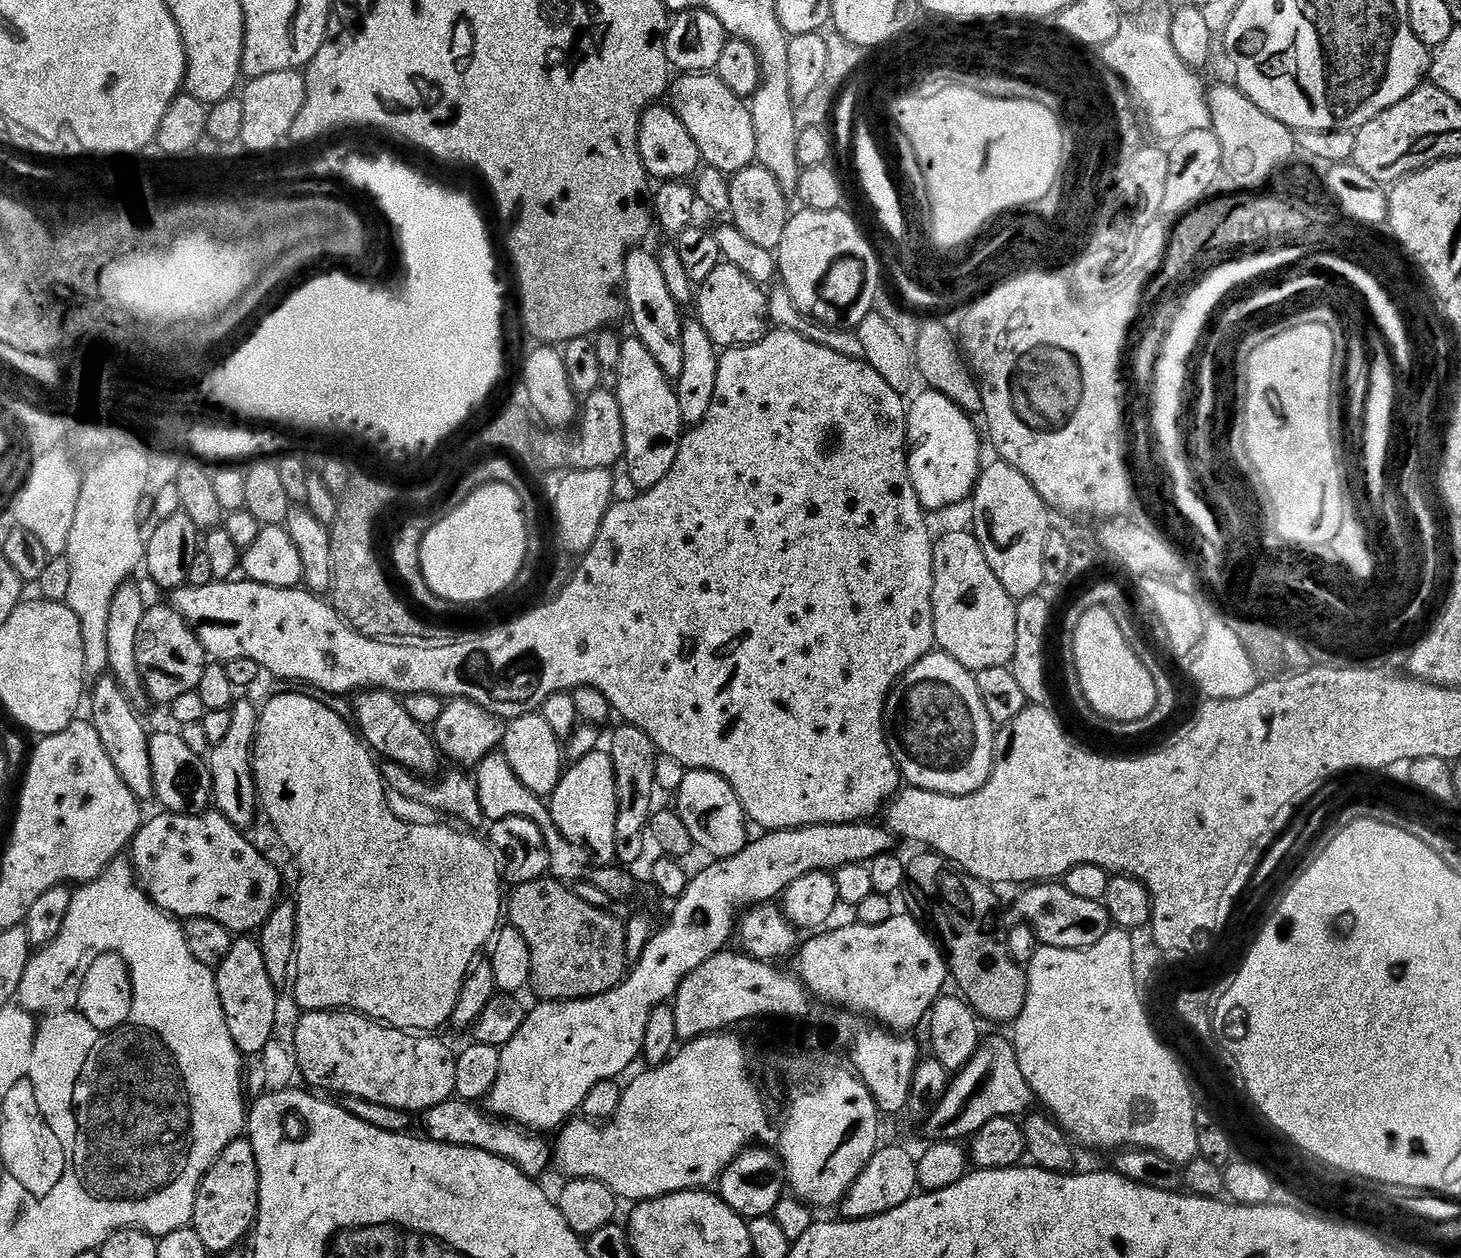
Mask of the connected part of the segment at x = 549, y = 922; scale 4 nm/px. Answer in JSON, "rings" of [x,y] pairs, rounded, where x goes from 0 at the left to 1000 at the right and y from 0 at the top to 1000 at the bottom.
{"rings":[[[373,698],[366,700],[366,701],[360,701],[359,703],[352,703],[350,707],[349,711],[346,715],[346,728],[349,731],[350,737],[355,738],[357,742],[357,746],[360,746],[360,752],[363,752],[363,771],[364,772],[364,778],[363,780],[363,788],[367,788],[370,791],[370,796],[373,795],[403,795],[407,792],[415,790],[418,787],[424,785],[427,777],[431,772],[431,764],[428,758],[428,742],[427,742],[428,734],[426,731],[424,731],[420,726],[415,722],[409,720],[404,720],[404,717],[398,717],[398,714],[396,714],[396,711],[387,700],[380,698]]]}

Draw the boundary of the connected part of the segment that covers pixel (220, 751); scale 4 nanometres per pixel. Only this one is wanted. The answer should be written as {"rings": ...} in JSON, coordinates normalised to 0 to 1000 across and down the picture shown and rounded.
{"rings":[[[166,555],[162,556],[158,564],[157,583],[152,590],[146,592],[142,599],[145,617],[146,640],[159,656],[165,660],[170,659],[177,649],[175,614],[172,611],[172,592],[175,591],[177,565]]]}

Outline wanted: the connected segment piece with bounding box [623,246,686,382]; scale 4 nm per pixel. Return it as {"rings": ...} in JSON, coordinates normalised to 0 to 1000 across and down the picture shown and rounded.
{"rings":[[[436,196],[428,205],[428,221],[427,222],[426,238],[428,239],[428,251],[433,254],[435,269],[445,278],[448,288],[453,291],[453,297],[463,303],[467,297],[467,262],[469,252],[465,252],[466,242],[461,240],[459,231],[456,227],[456,220],[453,218],[452,203],[446,203],[440,200],[440,196]]]}

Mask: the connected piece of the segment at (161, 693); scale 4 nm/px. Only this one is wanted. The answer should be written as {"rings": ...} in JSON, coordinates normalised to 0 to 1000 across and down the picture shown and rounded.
{"rings":[[[117,479],[107,480],[101,484],[97,491],[97,498],[94,498],[94,533],[99,551],[102,550],[108,559],[117,561],[119,555],[125,555],[125,552],[130,552],[134,549],[136,542],[138,542],[138,536],[144,527],[144,522],[140,517],[138,510],[134,506],[134,502],[122,488]]]}

